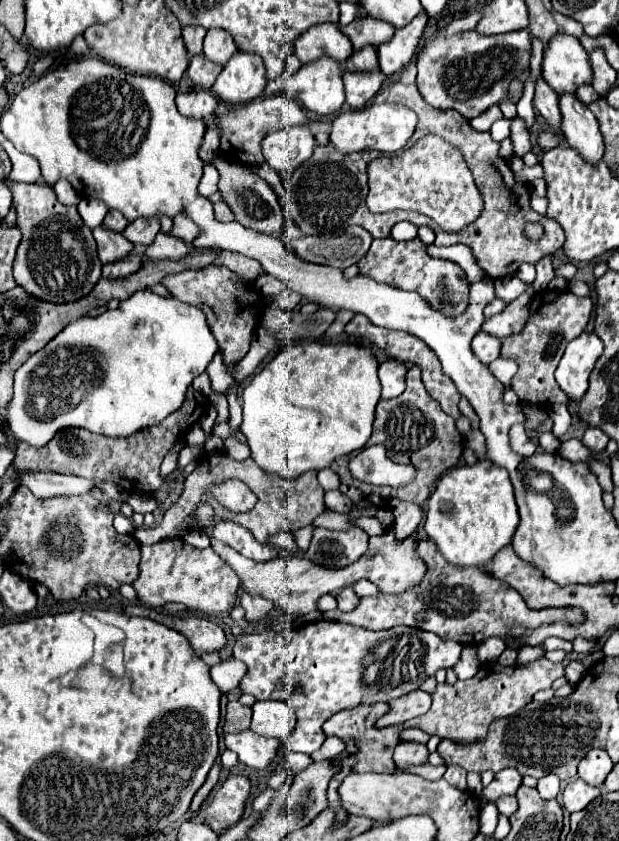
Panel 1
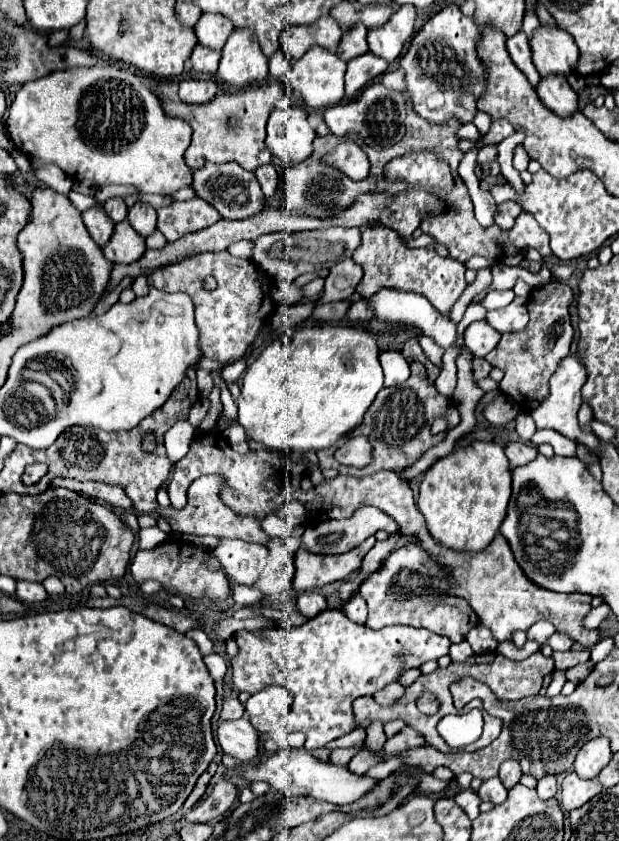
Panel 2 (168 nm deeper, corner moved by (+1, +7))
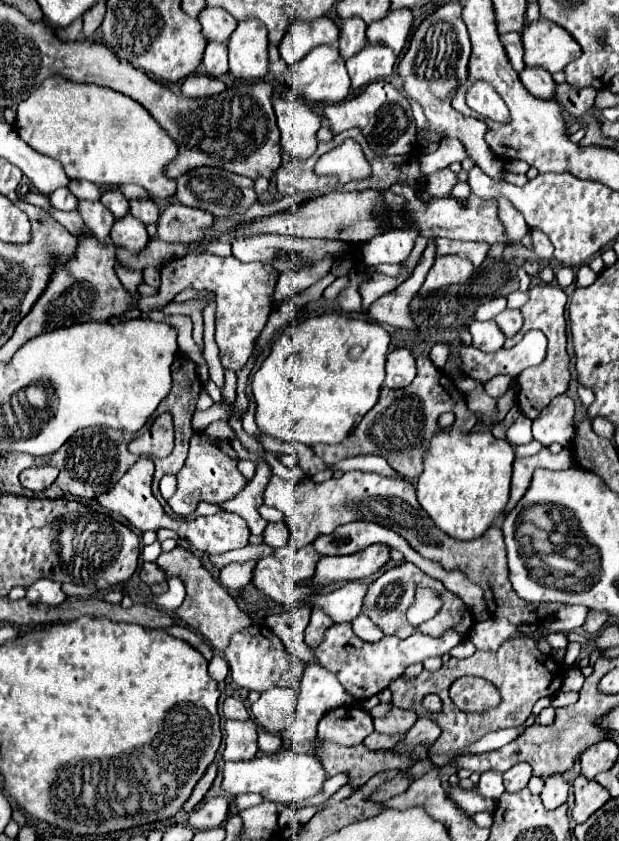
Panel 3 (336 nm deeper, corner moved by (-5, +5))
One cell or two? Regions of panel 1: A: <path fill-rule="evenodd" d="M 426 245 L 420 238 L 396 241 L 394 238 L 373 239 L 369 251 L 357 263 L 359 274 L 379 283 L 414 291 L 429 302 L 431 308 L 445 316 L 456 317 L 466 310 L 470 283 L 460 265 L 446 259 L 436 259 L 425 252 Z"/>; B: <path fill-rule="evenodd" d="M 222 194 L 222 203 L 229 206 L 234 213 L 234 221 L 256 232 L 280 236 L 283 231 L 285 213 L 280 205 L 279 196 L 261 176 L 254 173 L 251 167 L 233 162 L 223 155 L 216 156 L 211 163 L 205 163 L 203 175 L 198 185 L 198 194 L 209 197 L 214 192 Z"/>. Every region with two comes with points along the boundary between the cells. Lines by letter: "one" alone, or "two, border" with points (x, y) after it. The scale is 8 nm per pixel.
A: one
B: two, border (210, 163), (215, 167), (218, 175), (217, 190)

